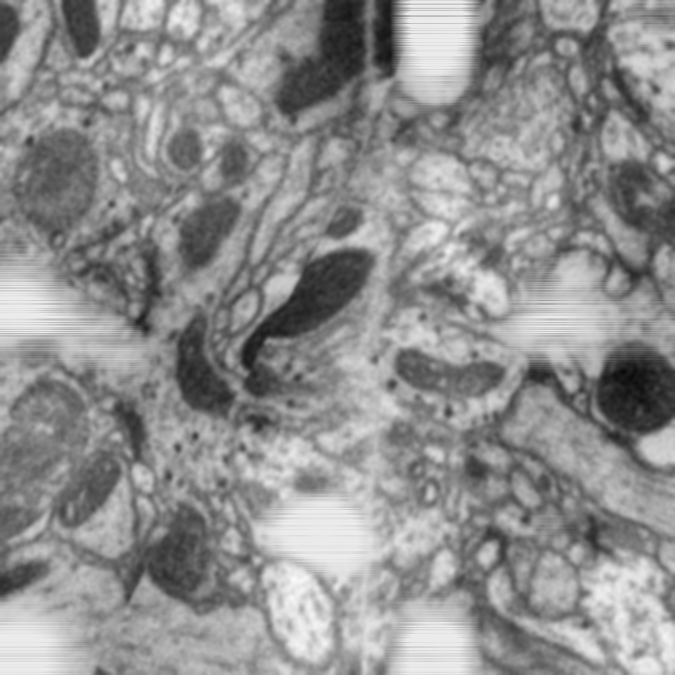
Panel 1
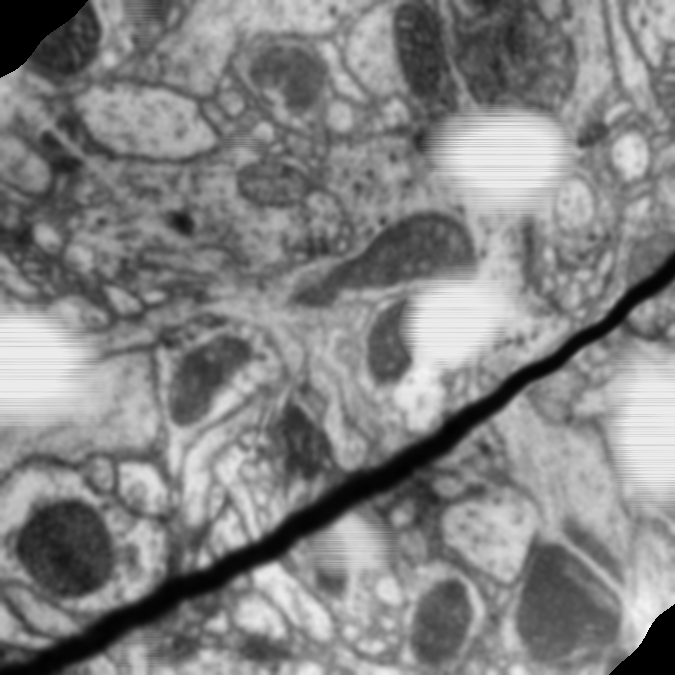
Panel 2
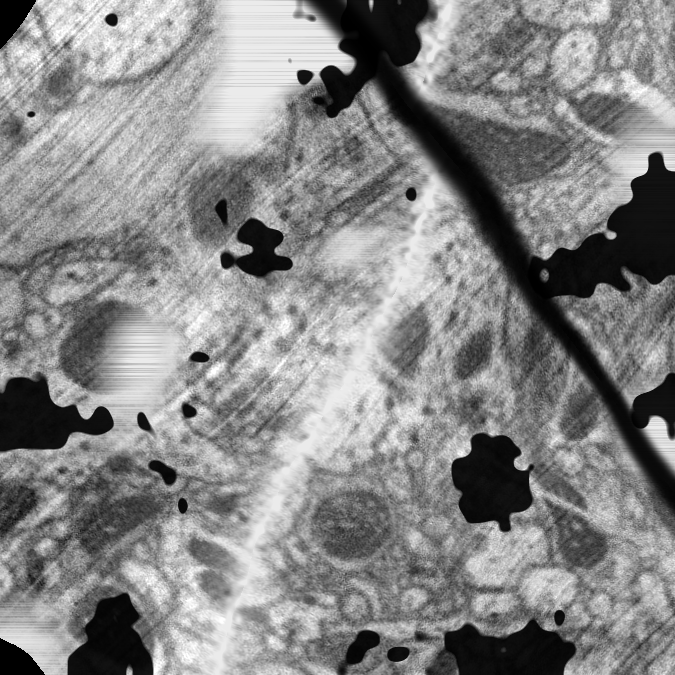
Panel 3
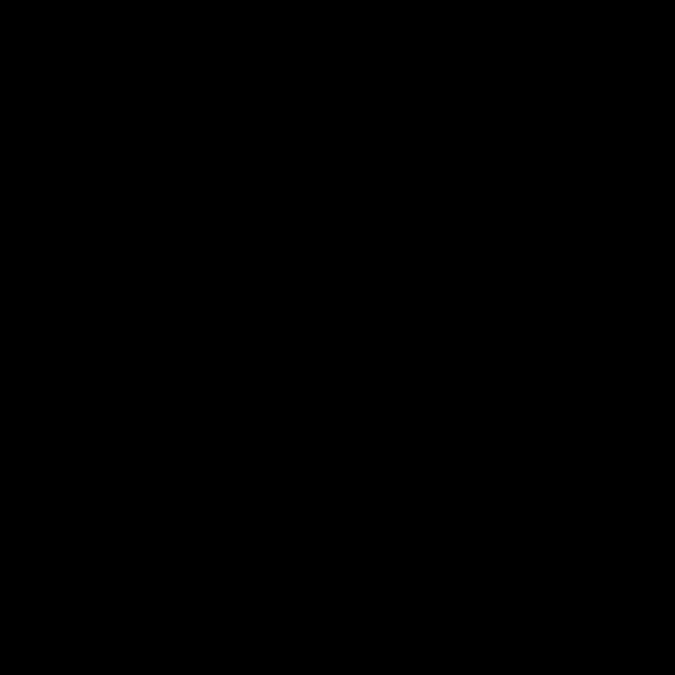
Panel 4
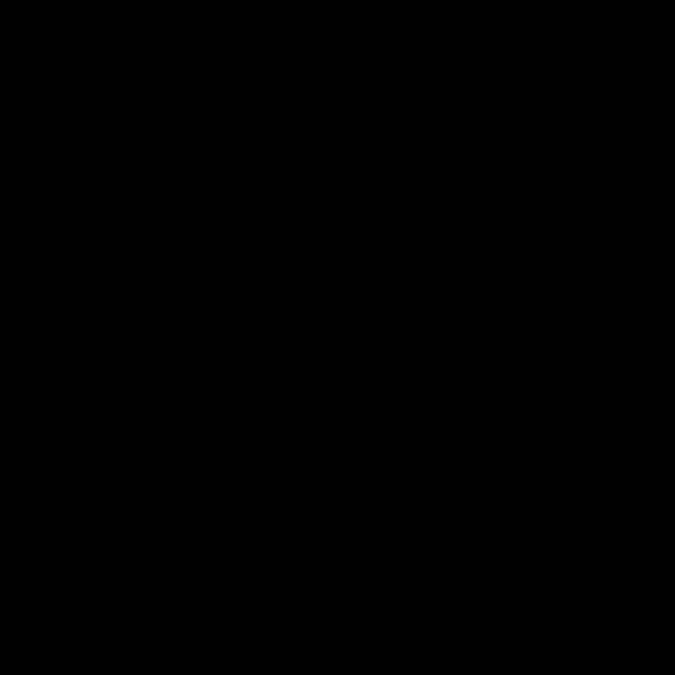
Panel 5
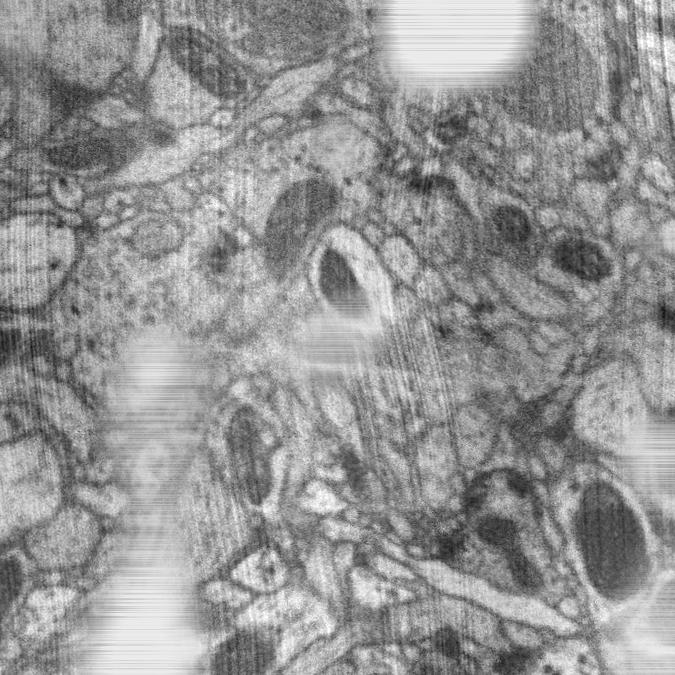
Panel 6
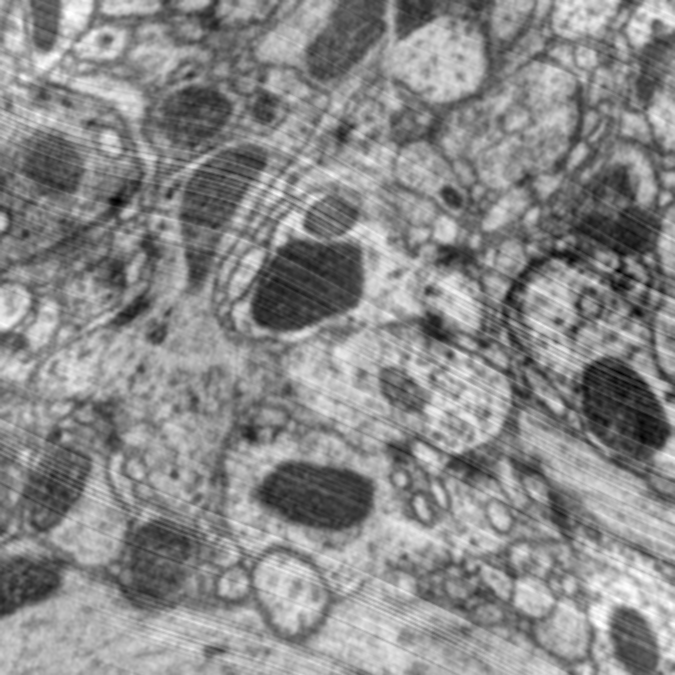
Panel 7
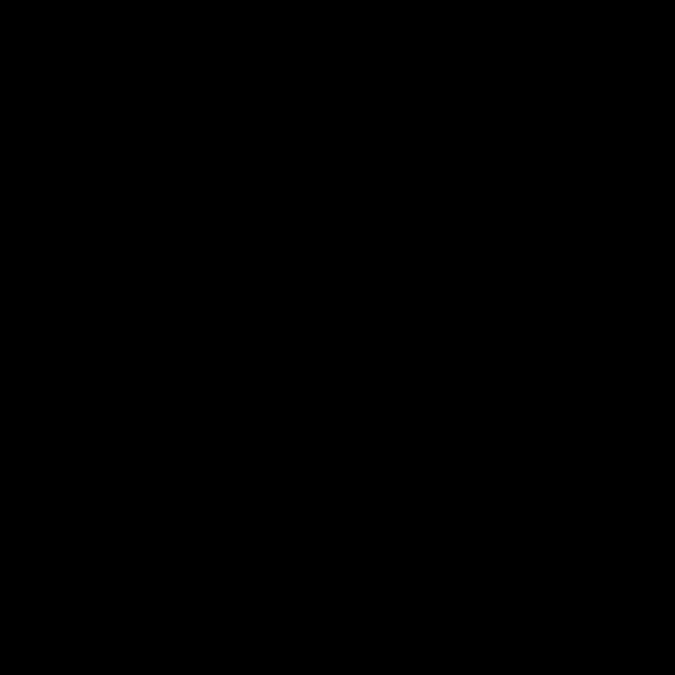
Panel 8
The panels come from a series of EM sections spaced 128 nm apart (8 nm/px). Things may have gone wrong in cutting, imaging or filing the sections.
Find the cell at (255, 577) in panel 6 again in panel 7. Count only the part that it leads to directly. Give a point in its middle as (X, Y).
(541, 387)

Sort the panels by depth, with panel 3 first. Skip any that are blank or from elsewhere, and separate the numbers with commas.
3, 7, 1, 2, 6

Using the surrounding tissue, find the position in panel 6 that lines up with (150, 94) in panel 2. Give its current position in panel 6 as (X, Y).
(17, 235)

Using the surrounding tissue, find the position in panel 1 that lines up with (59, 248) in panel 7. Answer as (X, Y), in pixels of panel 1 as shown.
(47, 261)

